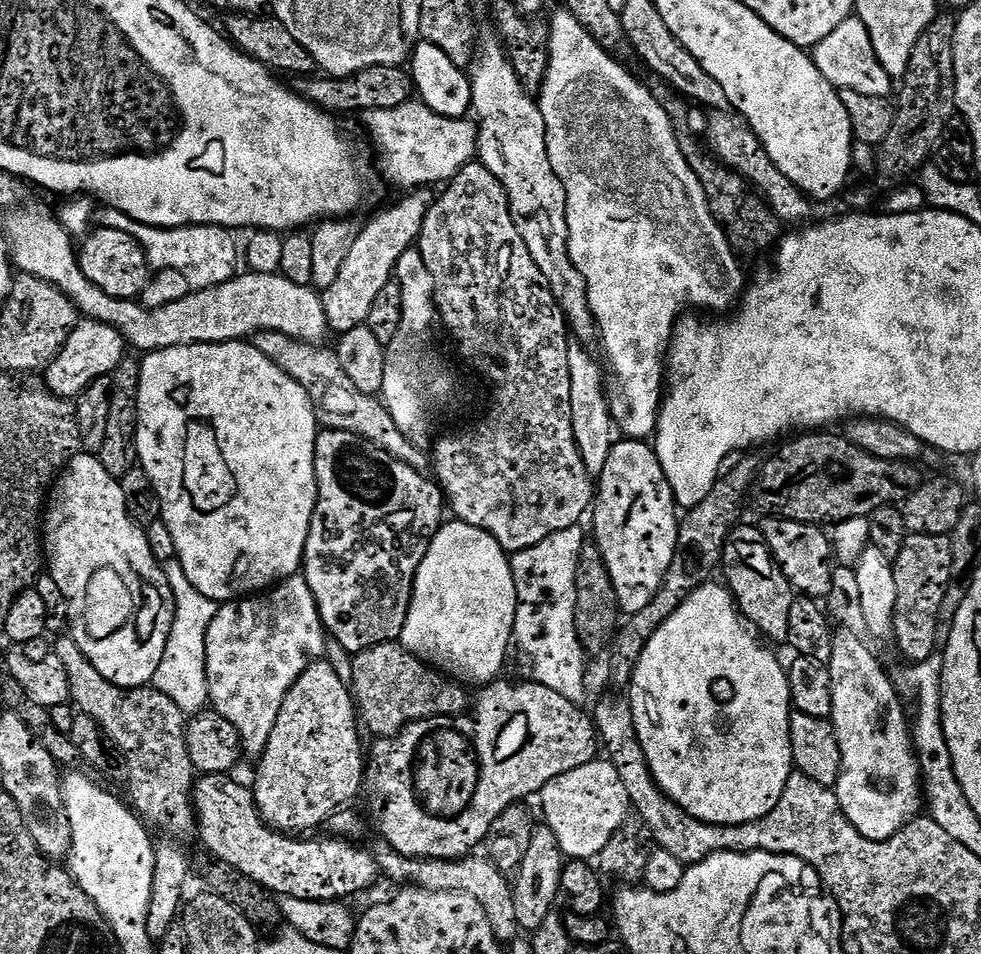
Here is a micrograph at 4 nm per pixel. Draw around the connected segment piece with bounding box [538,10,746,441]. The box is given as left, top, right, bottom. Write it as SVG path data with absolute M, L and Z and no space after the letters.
M559 10L552 16L552 25L547 25L546 31L548 33L548 69L544 75L544 82L538 89L538 103L542 110L542 118L546 122L546 146L550 154L550 166L554 166L554 174L558 174L558 178L562 182L562 186L566 190L566 222L568 223L568 253L570 254L570 262L574 262L574 266L578 270L578 274L582 274L582 278L586 280L586 294L590 298L590 310L596 319L596 331L598 333L599 347L604 347L604 352L608 355L608 364L612 367L612 372L616 375L616 388L620 391L620 405L615 405L614 420L620 428L625 437L630 440L647 441L649 438L656 435L656 424L660 421L660 406L666 391L666 357L668 355L668 345L672 342L672 333L676 330L676 325L681 319L682 314L689 310L696 310L692 308L701 308L704 312L728 312L731 313L737 307L738 301L741 299L742 293L746 288L746 279L744 280L744 272L740 269L740 264L737 253L734 251L731 244L728 243L728 234L720 227L720 223L714 218L714 214L708 205L706 198L706 190L702 190L702 182L698 182L698 178L694 174L694 170L688 164L688 157L684 155L682 141L676 135L676 131L672 128L670 118L666 114L666 110L659 104L652 96L651 90L648 89L647 83L635 80L622 65L619 64L617 57L611 52L607 52L598 41L596 41L587 30L578 22L578 18L574 18L574 14L570 14L566 10Z

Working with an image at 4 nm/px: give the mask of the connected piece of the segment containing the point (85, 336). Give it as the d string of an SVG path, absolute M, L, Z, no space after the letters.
M81 319L70 334L66 346L58 354L58 358L48 365L43 373L43 383L55 396L60 396L63 400L72 400L83 394L86 386L90 386L94 381L111 377L112 371L126 359L124 351L124 336L114 326L97 320Z

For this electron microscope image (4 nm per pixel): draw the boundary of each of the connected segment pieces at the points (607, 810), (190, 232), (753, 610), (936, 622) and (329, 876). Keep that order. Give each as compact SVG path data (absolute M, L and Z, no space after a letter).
M597 758L578 770L554 778L538 794L544 811L543 823L558 838L558 846L568 860L591 861L599 857L602 846L630 819L626 786L618 778L618 770L606 758Z
M115 210L102 220L103 227L126 230L148 253L148 262L157 272L179 270L190 282L193 290L218 286L237 275L236 263L241 263L242 252L236 249L236 240L231 231L213 224L189 224L186 228L159 228L138 222Z
M743 524L733 528L732 533L728 535L722 561L723 583L736 600L741 617L765 641L773 640L773 642L768 641L773 645L787 645L790 606L793 605L798 593L789 580L784 577L780 567L777 566L771 550L766 546L763 531L759 527L751 528L750 525Z
M910 534L896 556L894 586L898 586L898 602L894 602L892 636L908 662L930 658L937 651L936 636L940 632L940 607L946 598L948 583L954 575L951 535Z
M201 775L194 785L194 811L198 840L208 847L212 856L217 856L221 865L232 866L234 870L246 878L253 879L273 897L289 896L290 898L315 901L347 901L347 896L356 896L364 892L376 876L381 875L379 866L367 847L359 848L356 842L348 838L327 838L328 840L312 840L316 838L297 838L292 834L277 832L264 823L262 814L256 805L256 794L251 787L231 780L231 775Z

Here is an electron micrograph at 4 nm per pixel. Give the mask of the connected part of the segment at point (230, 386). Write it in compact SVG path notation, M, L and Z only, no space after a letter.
M231 340L230 342L222 342L221 344L170 346L166 350L147 353L147 355L140 360L138 430L136 431L136 454L138 464L150 478L150 482L154 486L154 490L160 499L160 515L164 524L170 526L170 535L174 538L174 546L176 547L176 560L182 566L182 570L186 570L186 578L190 578L190 582L194 582L196 589L202 590L202 594L206 594L206 598L217 602L239 600L245 596L263 593L265 590L271 589L273 586L279 584L281 580L288 580L301 571L304 562L306 538L310 534L310 522L314 518L314 510L316 509L316 438L318 435L316 419L318 419L318 413L316 409L313 408L312 400L306 394L306 390L302 390L302 386L298 386L298 382L294 382L294 378L290 378L290 374L278 370L278 366L274 366L274 362L270 362L270 358L266 358L266 354L262 354L262 350L258 350L255 343L245 342L244 340Z

